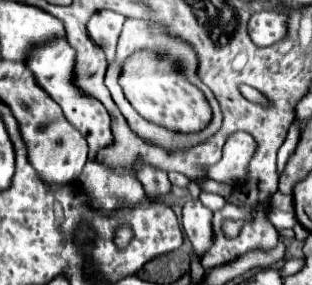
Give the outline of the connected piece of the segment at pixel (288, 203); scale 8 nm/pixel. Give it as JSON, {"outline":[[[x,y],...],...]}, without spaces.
{"outline":[[[274,193],[274,197],[270,199],[270,205],[274,209],[280,209],[280,211],[292,211],[294,205],[292,205],[292,195],[284,195],[284,193]]]}

